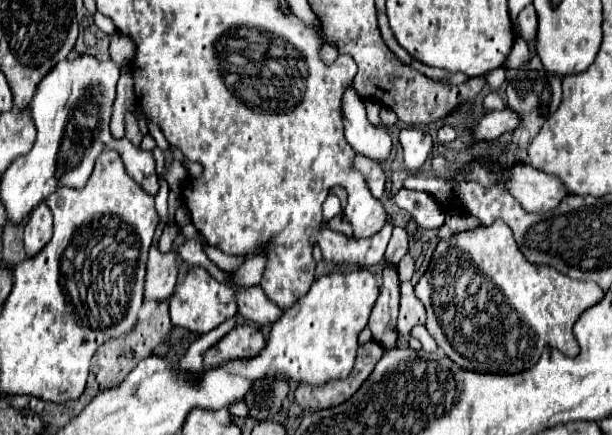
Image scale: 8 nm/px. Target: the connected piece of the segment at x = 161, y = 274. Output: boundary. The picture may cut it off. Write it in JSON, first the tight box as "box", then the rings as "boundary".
{"box":[144,245,180,301],"boundary":[[[156,245],[150,247],[146,287],[144,287],[146,299],[160,301],[160,299],[168,299],[174,293],[176,279],[178,279],[178,259],[180,257],[174,249],[162,253]]]}

